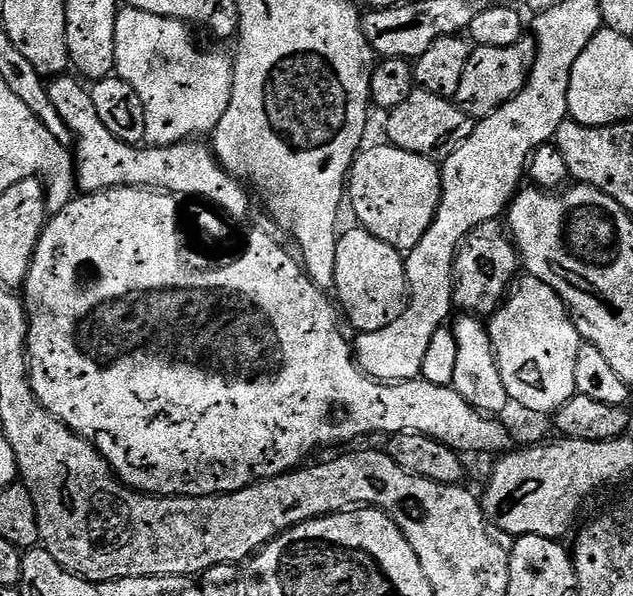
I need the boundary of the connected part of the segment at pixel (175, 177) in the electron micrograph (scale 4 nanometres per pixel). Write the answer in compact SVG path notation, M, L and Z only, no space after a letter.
M73 74L50 79L47 84L51 103L73 134L77 186L82 193L100 192L102 188L152 188L178 198L202 196L202 201L216 206L226 217L248 214L250 193L246 185L225 169L208 143L192 138L165 148L125 144L99 122L93 97L84 86Z

